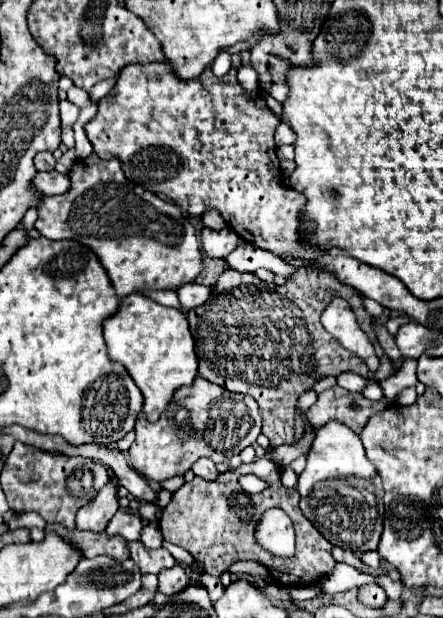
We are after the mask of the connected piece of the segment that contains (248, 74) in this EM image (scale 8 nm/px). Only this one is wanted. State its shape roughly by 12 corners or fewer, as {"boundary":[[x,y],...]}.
{"boundary":[[252,66],[238,68],[238,82],[248,92],[258,88],[258,74]]}

